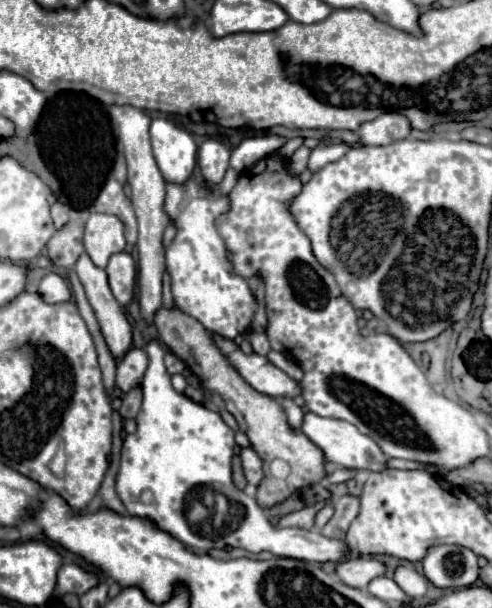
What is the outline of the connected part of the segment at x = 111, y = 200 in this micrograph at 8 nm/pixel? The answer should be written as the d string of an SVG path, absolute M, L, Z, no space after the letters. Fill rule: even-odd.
M111 179L103 187L103 191L97 197L97 211L119 217L125 225L127 243L135 245L135 241L137 241L137 219L135 219L135 213L133 213L133 205L131 205L129 197L125 195L123 185L119 181Z

